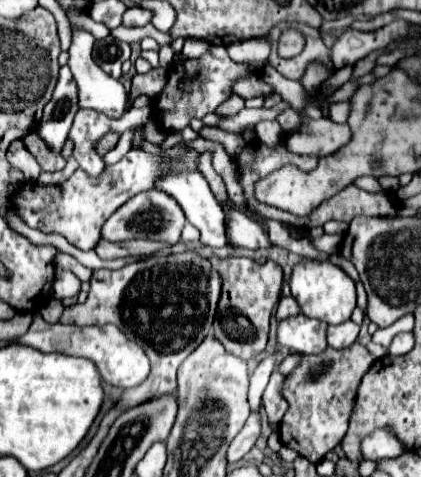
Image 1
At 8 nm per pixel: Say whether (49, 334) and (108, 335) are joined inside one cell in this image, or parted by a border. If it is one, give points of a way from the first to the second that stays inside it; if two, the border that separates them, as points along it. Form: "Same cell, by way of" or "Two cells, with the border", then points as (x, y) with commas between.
Same cell, by way of (65, 346)

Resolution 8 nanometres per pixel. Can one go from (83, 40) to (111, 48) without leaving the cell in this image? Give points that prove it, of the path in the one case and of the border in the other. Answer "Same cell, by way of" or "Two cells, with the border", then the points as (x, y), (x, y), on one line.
Two cells, with the border (97, 40), (93, 50), (94, 61), (108, 75), (119, 79)

